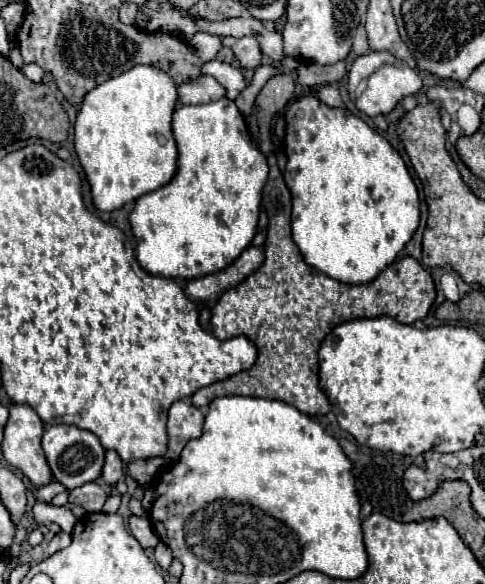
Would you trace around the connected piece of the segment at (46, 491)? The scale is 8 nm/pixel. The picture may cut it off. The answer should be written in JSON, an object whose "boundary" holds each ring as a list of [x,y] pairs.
{"boundary":[[[52,481],[50,485],[46,485],[46,487],[42,487],[42,489],[36,491],[36,499],[50,503],[56,493],[64,493],[64,491],[68,491],[64,485],[58,485],[58,481]]]}

